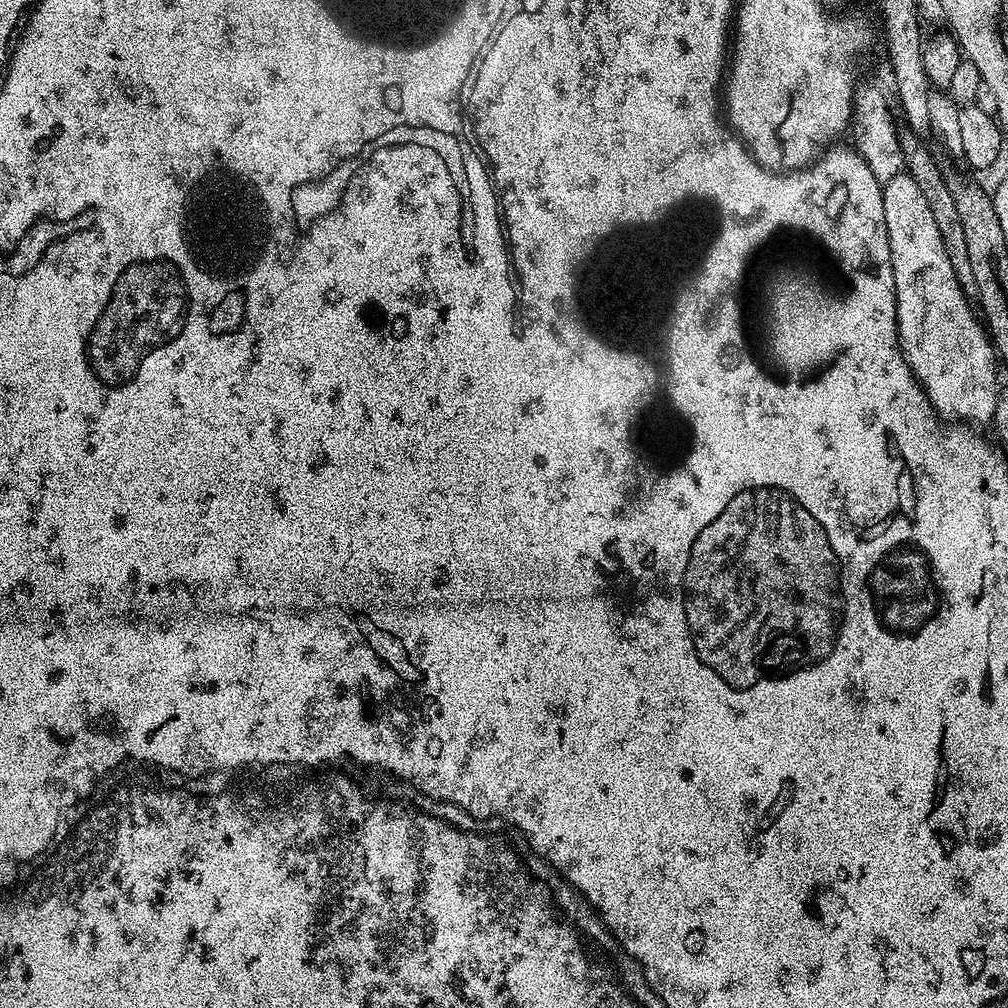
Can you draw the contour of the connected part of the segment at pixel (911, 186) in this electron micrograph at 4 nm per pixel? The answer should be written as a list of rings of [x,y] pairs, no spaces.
[[[901,170],[901,171],[900,171],[900,173],[899,173],[899,174],[898,174],[898,175],[896,175],[896,176],[895,176],[895,177],[894,177],[894,178],[890,178],[890,179],[889,179],[889,180],[885,180],[885,181],[883,181],[883,184],[882,184],[882,187],[883,187],[883,189],[884,189],[884,197],[883,197],[883,198],[882,198],[882,208],[883,208],[883,210],[884,210],[884,213],[885,213],[885,214],[886,214],[886,234],[887,234],[887,235],[888,235],[888,241],[889,241],[889,242],[890,242],[890,258],[891,258],[891,259],[892,259],[892,269],[893,269],[893,270],[894,270],[894,290],[895,290],[895,291],[896,291],[896,339],[897,339],[897,340],[899,340],[899,341],[900,341],[900,352],[901,352],[901,353],[902,353],[902,354],[903,354],[903,356],[904,356],[904,360],[905,360],[905,362],[907,362],[907,364],[908,364],[908,365],[909,365],[909,366],[910,366],[910,370],[911,370],[911,371],[912,371],[912,374],[913,374],[913,376],[915,376],[915,377],[916,377],[916,381],[918,381],[918,382],[919,382],[919,383],[920,383],[920,387],[921,387],[921,388],[923,388],[923,389],[924,389],[924,395],[925,395],[925,396],[927,396],[927,397],[928,397],[928,402],[929,402],[929,404],[931,404],[931,405],[932,405],[932,407],[933,407],[933,409],[935,409],[935,411],[936,411],[936,412],[937,412],[937,413],[940,413],[940,414],[945,414],[945,413],[944,413],[944,412],[946,412],[946,413],[947,413],[947,414],[948,414],[948,415],[950,415],[950,416],[988,416],[988,418],[992,418],[992,417],[995,417],[995,415],[996,415],[996,402],[997,402],[997,399],[998,399],[998,387],[997,387],[997,388],[996,388],[996,364],[997,364],[997,365],[998,365],[998,357],[997,357],[997,354],[996,354],[996,350],[995,350],[995,348],[993,348],[993,346],[992,346],[992,342],[991,342],[991,340],[990,340],[990,339],[989,339],[989,335],[988,335],[988,333],[987,333],[987,331],[986,331],[986,328],[985,328],[985,326],[984,326],[984,324],[983,324],[983,323],[982,323],[982,320],[981,320],[981,317],[980,317],[980,316],[979,316],[979,315],[978,315],[978,312],[977,312],[977,309],[976,309],[976,308],[975,308],[975,307],[974,307],[974,304],[973,304],[973,301],[972,301],[972,300],[971,300],[971,299],[970,299],[970,296],[969,296],[969,300],[970,300],[970,301],[968,301],[968,296],[967,296],[967,294],[966,294],[966,293],[964,293],[964,292],[967,292],[967,291],[966,291],[966,288],[965,288],[965,285],[963,285],[963,284],[961,284],[961,283],[960,283],[960,279],[959,279],[959,278],[957,278],[957,277],[956,277],[956,271],[955,271],[955,270],[954,270],[954,266],[953,266],[953,265],[952,265],[952,263],[951,263],[951,262],[950,262],[950,258],[949,258],[949,257],[948,257],[948,255],[947,255],[947,254],[946,254],[946,246],[945,246],[945,245],[944,245],[944,242],[943,242],[943,240],[942,240],[942,234],[941,234],[941,233],[940,233],[940,231],[939,231],[939,230],[938,230],[938,222],[934,222],[934,213],[933,213],[933,211],[931,211],[931,210],[930,210],[930,202],[926,202],[926,194],[922,194],[922,186],[918,186],[918,182],[917,182],[917,181],[916,181],[916,180],[915,180],[915,178],[914,178],[914,177],[912,177],[912,176],[910,176],[910,175],[908,175],[908,173],[907,173],[907,171],[904,171],[904,170]]]

